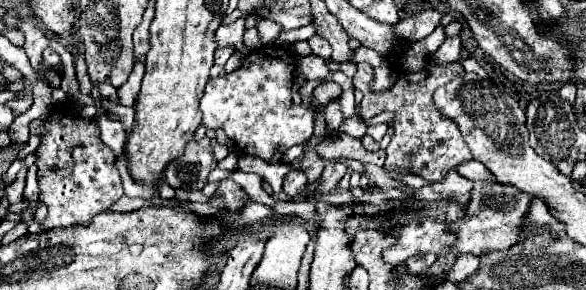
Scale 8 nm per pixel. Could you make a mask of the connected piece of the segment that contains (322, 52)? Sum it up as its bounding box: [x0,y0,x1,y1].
[308,34,332,60]

